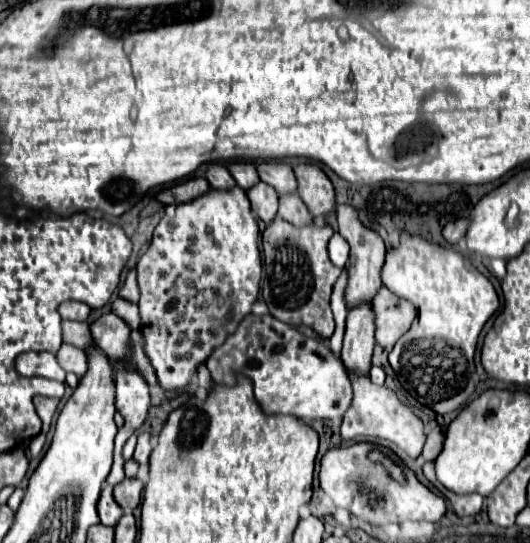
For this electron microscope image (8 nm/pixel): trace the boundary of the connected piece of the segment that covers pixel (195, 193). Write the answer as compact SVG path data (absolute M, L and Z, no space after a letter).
M196 177L196 179L190 179L186 183L180 183L180 185L174 185L170 189L164 189L158 193L158 201L162 201L164 205L178 205L178 203L186 203L186 201L192 201L196 197L202 197L206 191L210 189L208 181L202 179L202 177Z

